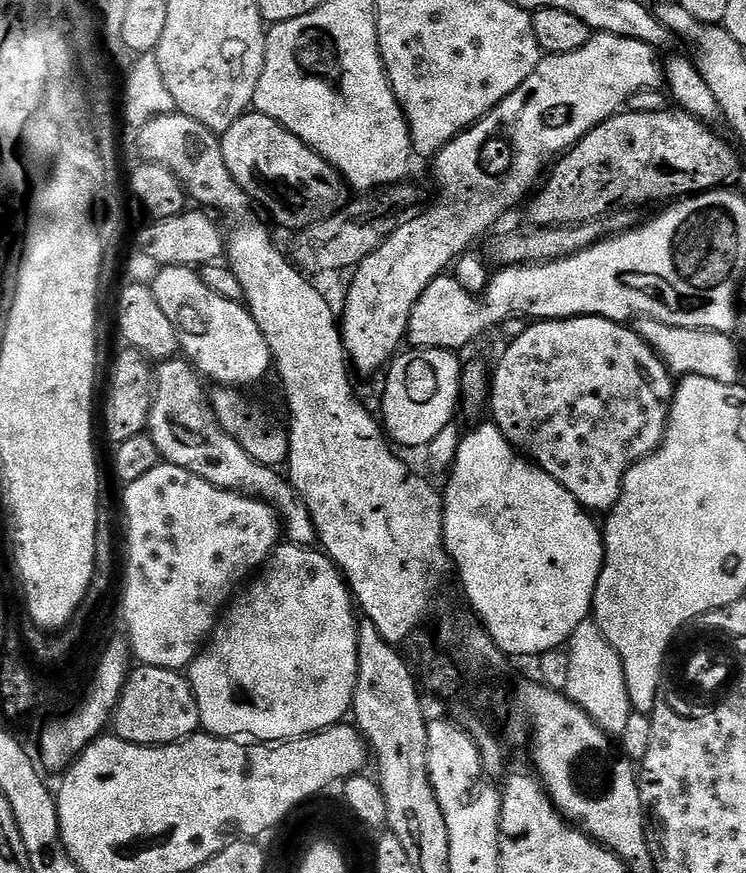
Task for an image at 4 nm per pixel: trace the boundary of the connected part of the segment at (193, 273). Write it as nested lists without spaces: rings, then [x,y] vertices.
[[[186,264],[161,267],[150,287],[158,306],[180,333],[180,347],[193,368],[220,386],[256,384],[273,367],[272,355],[262,330],[243,303],[222,298],[206,286],[203,275]]]

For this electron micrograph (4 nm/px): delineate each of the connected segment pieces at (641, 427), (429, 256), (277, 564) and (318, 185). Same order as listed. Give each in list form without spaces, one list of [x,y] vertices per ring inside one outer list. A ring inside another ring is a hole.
[[[571,316],[565,320],[538,320],[527,325],[529,328],[525,332],[520,332],[512,341],[508,344],[508,349],[500,356],[500,361],[497,362],[496,368],[494,364],[494,371],[490,376],[490,409],[492,408],[491,419],[494,421],[496,427],[502,430],[502,434],[508,441],[510,441],[513,446],[517,448],[523,455],[527,456],[533,464],[543,470],[546,474],[550,474],[555,480],[559,482],[563,488],[570,490],[570,494],[574,494],[574,498],[578,503],[587,508],[589,513],[597,514],[596,512],[601,512],[601,514],[607,514],[611,512],[612,507],[618,502],[620,497],[620,487],[624,481],[624,476],[631,470],[632,466],[639,462],[639,460],[644,460],[650,453],[656,449],[661,442],[664,440],[664,435],[668,429],[668,415],[672,409],[672,393],[674,391],[674,376],[673,373],[669,372],[667,364],[661,360],[659,354],[657,354],[654,349],[647,344],[646,341],[640,337],[639,331],[635,327],[629,326],[627,323],[621,322],[619,320],[607,320],[601,316]]]
[[[609,32],[593,35],[592,39],[586,42],[586,46],[582,46],[570,54],[545,55],[541,59],[540,65],[534,70],[534,74],[530,74],[530,78],[526,78],[526,82],[522,82],[522,86],[518,86],[518,90],[514,90],[514,94],[507,96],[494,111],[487,112],[477,124],[467,128],[459,136],[455,136],[445,148],[440,149],[436,153],[434,157],[434,163],[436,163],[436,184],[440,187],[436,192],[437,200],[421,216],[416,216],[413,220],[411,218],[405,219],[400,227],[394,230],[394,234],[390,234],[390,238],[386,238],[386,242],[382,242],[382,246],[378,246],[378,250],[374,250],[374,254],[370,254],[361,264],[356,265],[351,273],[351,276],[353,275],[352,285],[349,286],[348,293],[344,296],[344,312],[342,308],[342,319],[339,321],[339,326],[340,336],[344,340],[344,349],[348,351],[351,367],[357,373],[359,373],[358,371],[376,372],[379,368],[380,371],[387,369],[388,365],[396,359],[402,348],[400,343],[405,343],[408,334],[408,323],[412,317],[414,306],[418,302],[418,298],[422,298],[422,290],[426,290],[426,286],[430,286],[430,282],[434,282],[434,278],[445,275],[455,265],[456,261],[471,249],[468,247],[479,236],[486,235],[511,208],[518,207],[520,203],[521,207],[533,195],[534,189],[541,183],[542,175],[540,176],[540,171],[543,170],[544,164],[549,163],[548,165],[551,165],[557,158],[569,152],[583,136],[590,134],[590,130],[594,130],[602,122],[606,122],[610,117],[617,115],[627,105],[624,103],[631,98],[632,92],[644,92],[647,88],[656,88],[659,84],[662,84],[662,60],[659,60],[656,56],[659,56],[657,49],[651,48],[646,42],[638,42],[634,38],[618,38]],[[500,144],[512,144],[512,165],[501,176],[495,176],[494,173],[487,172],[484,169],[484,160],[506,159],[508,152],[506,149],[500,148]]]
[[[277,544],[255,579],[227,605],[210,639],[187,669],[198,702],[201,729],[221,738],[279,742],[333,728],[352,711],[359,638],[354,597],[333,560],[312,546]]]
[[[249,110],[242,118],[238,118],[238,122],[234,122],[234,126],[230,126],[230,130],[226,130],[220,136],[220,145],[222,158],[226,158],[226,166],[230,174],[234,174],[244,193],[259,207],[261,204],[284,228],[299,230],[308,228],[314,222],[328,220],[346,203],[346,195],[344,196],[346,181],[339,170],[327,158],[320,156],[302,138],[298,138],[293,132],[284,128],[274,118]]]

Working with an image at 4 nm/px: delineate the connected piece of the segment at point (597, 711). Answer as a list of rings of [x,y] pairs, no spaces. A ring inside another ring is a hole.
[[[589,618],[574,630],[567,642],[566,651],[570,658],[570,678],[563,691],[585,714],[604,731],[609,738],[619,738],[626,730],[626,722],[632,717],[630,690],[626,690],[626,674],[618,650],[606,642],[606,634],[598,630],[596,621]]]

